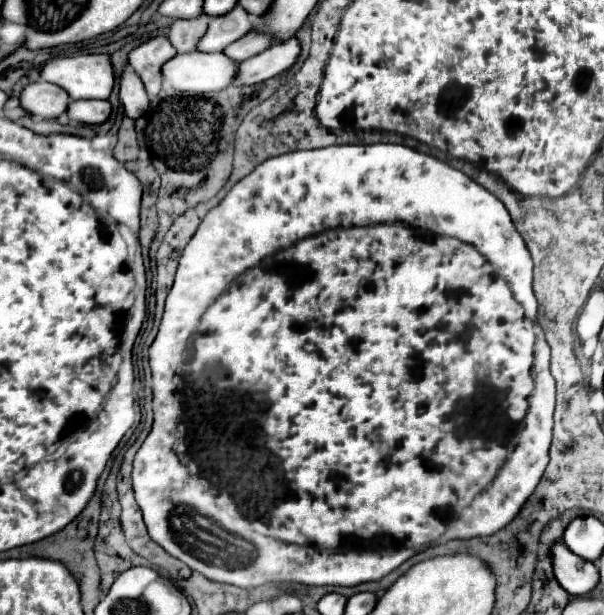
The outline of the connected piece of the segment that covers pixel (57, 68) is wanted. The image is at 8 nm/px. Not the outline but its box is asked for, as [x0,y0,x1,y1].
[41,54,113,100]

